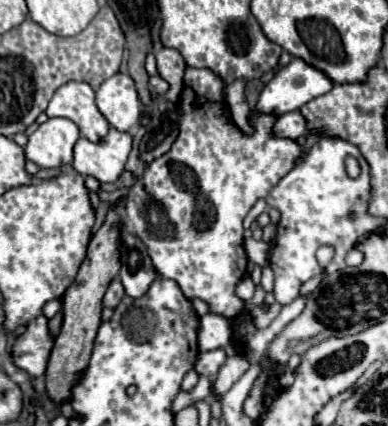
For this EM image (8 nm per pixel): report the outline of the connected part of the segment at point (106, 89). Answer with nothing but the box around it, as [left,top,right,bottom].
[97,75,141,131]

